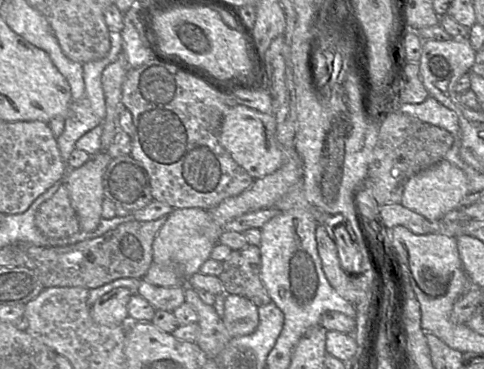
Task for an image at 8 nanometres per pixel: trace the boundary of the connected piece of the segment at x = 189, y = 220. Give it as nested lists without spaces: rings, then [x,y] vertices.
[[[179,208],[174,209],[166,218],[165,223],[157,232],[152,249],[153,263],[172,266],[178,274],[186,281],[189,277],[199,271],[200,266],[210,257],[212,248],[219,241],[221,229],[216,226],[207,210],[201,208]]]

